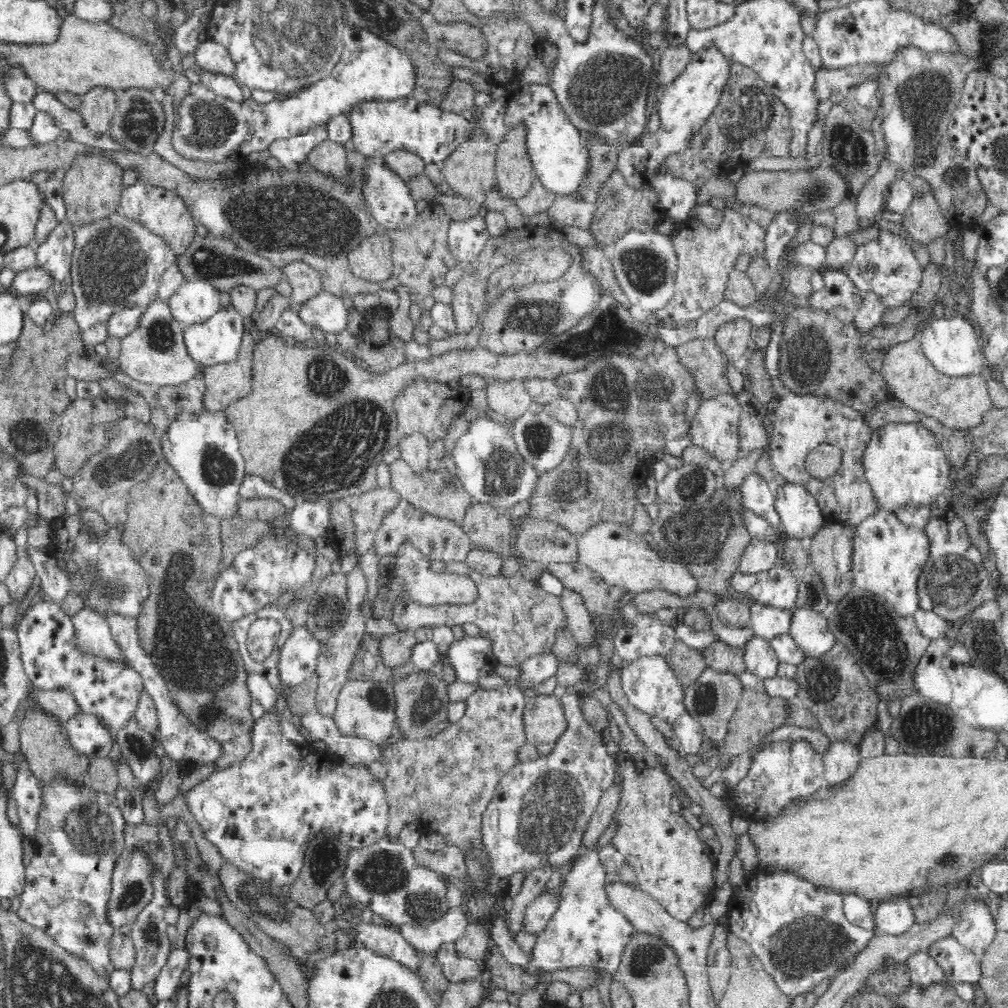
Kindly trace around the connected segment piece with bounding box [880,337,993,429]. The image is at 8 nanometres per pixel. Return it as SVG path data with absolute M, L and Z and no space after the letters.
M918 337L888 346L880 373L887 382L891 397L910 409L935 418L941 426L953 429L976 426L982 422L985 412L990 412L993 408L987 391L989 378L984 372L962 377L951 377L938 372L924 354Z

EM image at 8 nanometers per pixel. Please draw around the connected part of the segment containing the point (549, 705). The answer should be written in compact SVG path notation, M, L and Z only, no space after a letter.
M553 694L531 695L523 708L522 718L526 743L536 747L552 745L567 727L560 701Z

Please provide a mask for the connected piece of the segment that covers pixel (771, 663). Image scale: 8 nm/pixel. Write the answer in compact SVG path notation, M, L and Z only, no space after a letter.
M752 635L742 647L746 671L762 679L776 676L780 662L769 640Z

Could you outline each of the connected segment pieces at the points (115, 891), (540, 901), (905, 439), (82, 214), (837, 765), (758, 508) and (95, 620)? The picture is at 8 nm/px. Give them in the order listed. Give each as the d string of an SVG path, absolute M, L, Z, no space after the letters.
M132 847L128 856L120 861L121 864L118 862L111 874L111 895L106 903L107 911L105 914L107 923L116 931L126 924L131 926L153 895L149 873L147 872L150 870L150 865L147 865L147 861L142 857L141 849Z
M545 890L528 903L524 909L523 930L528 934L538 934L546 928L552 913L557 907L557 891Z
M890 423L873 431L861 464L880 511L898 513L907 505L933 506L948 484L947 456L933 432L918 423Z
M91 152L76 158L63 181L61 194L65 204L65 219L73 226L90 225L101 219L117 214L116 208L121 202L123 173L112 159L102 153Z
M832 741L822 757L823 771L828 787L846 782L858 768L861 757L859 746L850 742Z
M752 471L739 485L745 508L763 517L772 527L780 528L780 518L774 509L774 492L770 490L768 481L758 472L754 474Z
M84 606L73 616L73 621L77 626L78 645L83 651L87 654L102 654L103 658L121 658L126 661L113 641L109 624L103 616Z

